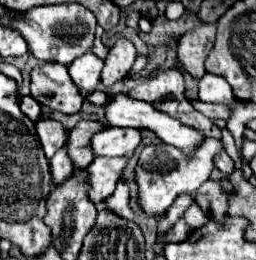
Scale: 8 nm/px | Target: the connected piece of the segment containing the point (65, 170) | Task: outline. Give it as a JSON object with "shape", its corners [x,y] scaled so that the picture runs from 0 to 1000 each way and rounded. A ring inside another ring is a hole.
{"shape":[[[254,562],[199,608],[199,623],[191,623],[191,638],[199,638],[199,669],[207,669],[207,700],[230,715],[230,708],[246,708],[254,692],[270,692],[277,685],[277,669],[285,669],[285,631],[262,615],[262,585],[254,585]]]}

